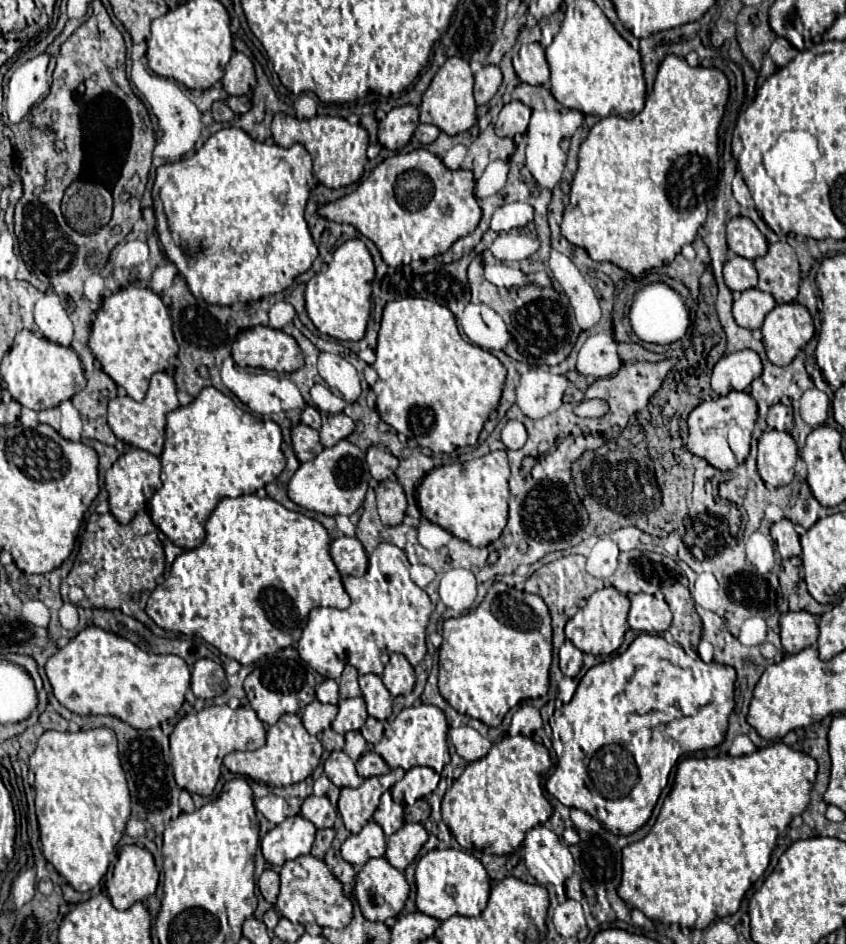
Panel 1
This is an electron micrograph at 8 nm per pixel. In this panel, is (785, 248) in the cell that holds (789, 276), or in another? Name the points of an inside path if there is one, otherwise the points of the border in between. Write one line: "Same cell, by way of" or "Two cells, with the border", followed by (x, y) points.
Same cell, by way of (779, 271)

